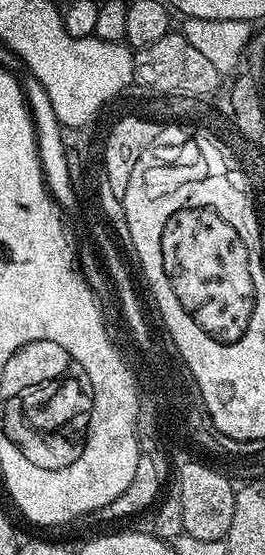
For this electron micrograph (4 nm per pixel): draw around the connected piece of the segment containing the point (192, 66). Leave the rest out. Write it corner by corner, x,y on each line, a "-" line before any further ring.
170,31
169,35
159,38
159,42
151,42
144,50
133,57
133,78
149,92
158,92
158,97
186,96
187,98
209,98
223,80
222,73
207,62
200,50
195,50
191,42
182,36
180,31

